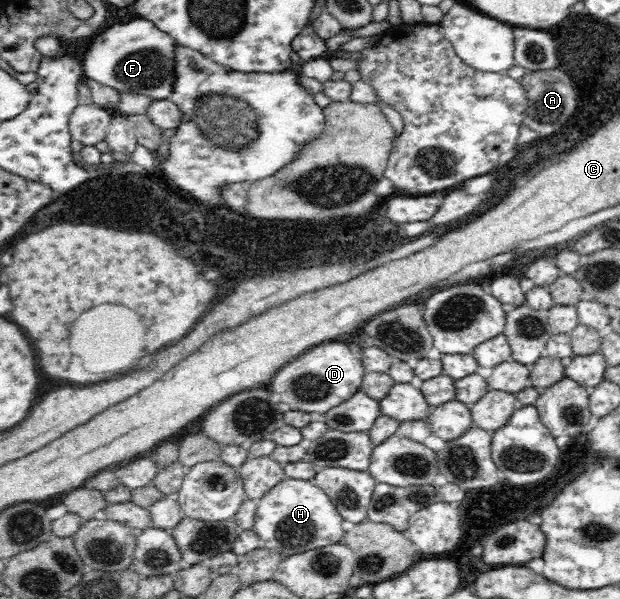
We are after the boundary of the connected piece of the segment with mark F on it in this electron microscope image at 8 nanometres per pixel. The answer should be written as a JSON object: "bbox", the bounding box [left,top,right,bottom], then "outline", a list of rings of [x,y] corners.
{"bbox":[84,20,175,99],"outline":[[[149,20],[116,24],[98,34],[84,52],[85,80],[94,80],[121,93],[142,93],[155,99],[168,99],[174,84],[175,41]]]}

